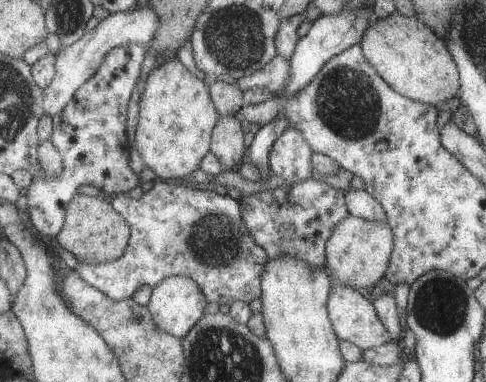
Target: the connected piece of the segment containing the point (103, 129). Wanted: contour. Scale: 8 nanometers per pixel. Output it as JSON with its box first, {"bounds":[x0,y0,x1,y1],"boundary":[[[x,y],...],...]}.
{"bounds":[27,44,147,238],"boundary":[[[130,44],[121,48],[114,48],[100,66],[100,69],[84,84],[76,95],[68,102],[61,117],[63,118],[60,127],[56,127],[52,133],[51,140],[62,152],[64,160],[63,173],[59,177],[48,177],[46,173],[34,177],[34,183],[27,191],[27,206],[30,223],[38,232],[48,238],[57,237],[62,231],[66,219],[65,209],[71,200],[78,194],[77,187],[80,185],[92,185],[104,191],[109,198],[118,194],[128,194],[134,187],[140,186],[143,182],[130,167],[130,141],[128,141],[128,105],[130,97],[134,93],[134,87],[139,82],[140,72],[144,71],[144,57],[147,47],[142,44]]]}

